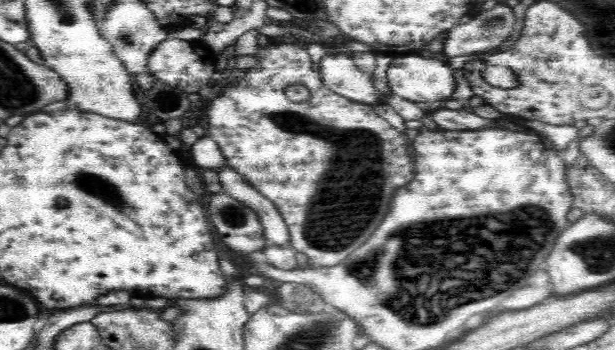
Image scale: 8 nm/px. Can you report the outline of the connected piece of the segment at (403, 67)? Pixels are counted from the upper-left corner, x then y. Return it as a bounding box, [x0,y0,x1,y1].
[388,55,454,101]

